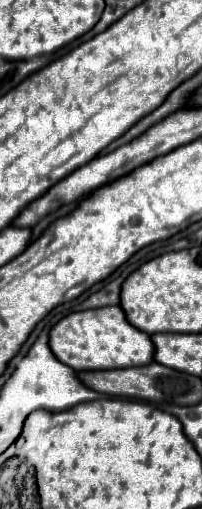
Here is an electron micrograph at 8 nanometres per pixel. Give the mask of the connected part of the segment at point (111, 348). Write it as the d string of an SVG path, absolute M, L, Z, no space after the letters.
M101 307L67 315L51 329L49 347L61 363L73 367L75 371L109 371L149 365L155 361L155 345L151 341L151 335L135 329L127 321L121 307Z

